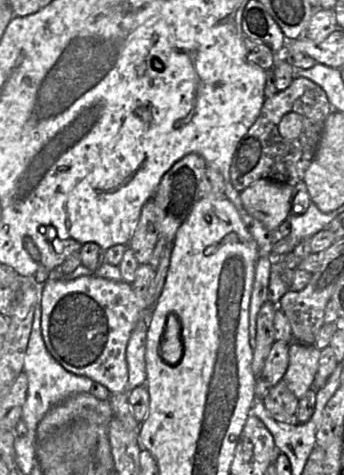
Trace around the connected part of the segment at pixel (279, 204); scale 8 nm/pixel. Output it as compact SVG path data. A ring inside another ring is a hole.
M259 179L240 192L245 210L274 233L289 217L294 186L269 179Z

